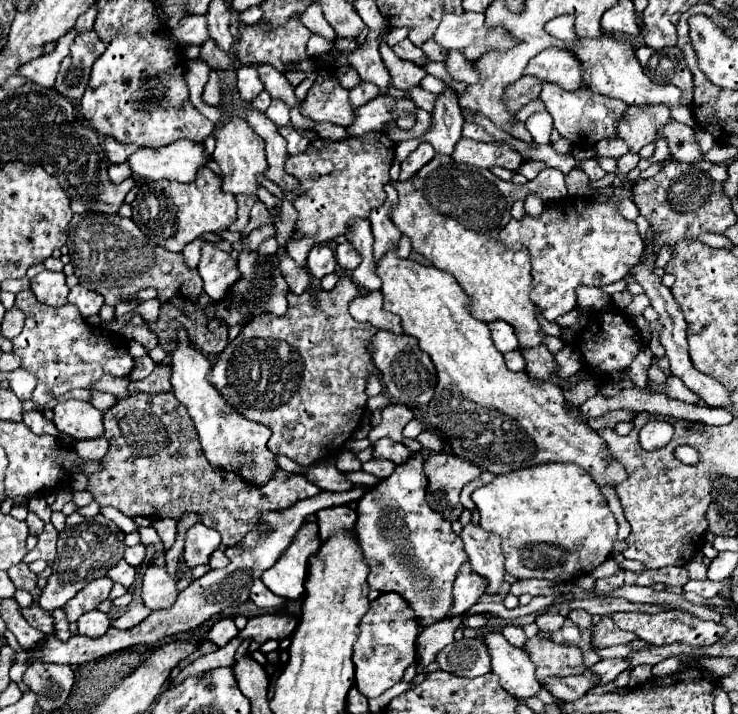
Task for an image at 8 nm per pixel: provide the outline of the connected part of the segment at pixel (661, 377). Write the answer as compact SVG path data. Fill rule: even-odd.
M654 357L654 361L652 361L652 365L648 370L647 374L647 381L651 384L663 384L667 380L667 376L660 370L658 369L658 359Z

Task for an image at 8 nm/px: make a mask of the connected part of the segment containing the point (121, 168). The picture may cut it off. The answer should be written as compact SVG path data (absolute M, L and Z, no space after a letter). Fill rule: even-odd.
M122 163L122 165L110 165L108 175L110 175L112 183L122 183L124 179L132 177L132 169L130 169L128 163Z

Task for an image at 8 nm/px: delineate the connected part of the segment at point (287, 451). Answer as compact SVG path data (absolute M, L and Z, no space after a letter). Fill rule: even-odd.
M340 275L332 291L318 289L314 293L304 291L302 295L288 291L288 311L284 315L262 313L254 317L240 335L228 343L224 355L216 359L208 379L220 389L228 403L244 413L244 417L272 429L268 449L274 455L286 455L308 467L322 461L328 453L338 455L362 423L364 405L368 401L364 393L366 375L376 373L376 365L370 357L370 341L378 329L368 323L358 323L348 313L348 305L360 295L362 289L348 275Z

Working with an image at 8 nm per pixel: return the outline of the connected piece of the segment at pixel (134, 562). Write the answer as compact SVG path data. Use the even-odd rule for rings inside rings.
M140 543L136 547L128 547L126 553L124 553L124 559L128 561L128 565L132 567L138 567L144 563L144 557L146 557L146 547Z

